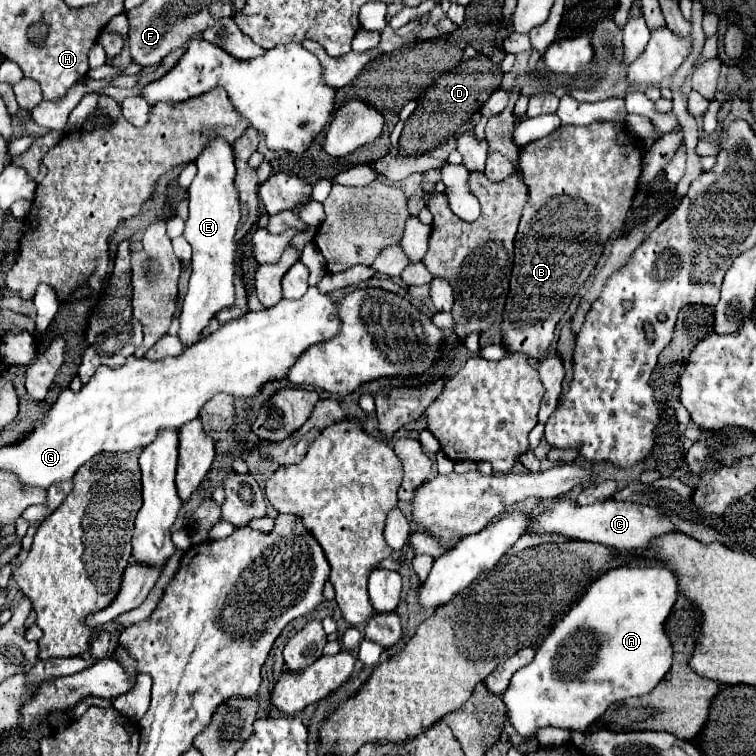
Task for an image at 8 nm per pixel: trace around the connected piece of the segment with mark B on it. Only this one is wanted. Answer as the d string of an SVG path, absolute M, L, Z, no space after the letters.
M592 122L590 126L560 126L556 132L540 138L540 140L532 140L524 146L518 146L518 160L520 160L520 172L524 176L524 182L528 186L528 202L524 206L524 212L522 212L522 220L520 220L520 226L518 226L518 234L516 234L516 240L514 240L514 270L512 270L512 278L510 278L510 292L508 292L508 300L506 300L506 310L504 310L504 316L502 316L502 334L504 334L504 344L508 350L512 352L524 352L532 358L544 358L546 352L548 352L548 346L554 338L554 330L556 330L556 324L560 322L560 318L564 316L564 312L568 310L572 298L576 296L576 292L584 286L586 278L590 276L590 272L596 268L600 256L602 256L602 250L604 250L604 244L606 240L614 234L614 232L620 232L622 226L624 226L624 220L626 220L626 214L628 214L628 208L630 208L630 202L632 198L636 196L638 192L638 180L640 180L640 174L642 174L642 164L644 164L644 146L642 146L642 140L626 140L624 144L618 144L618 134L620 132L628 132L626 128L620 128L616 122Z

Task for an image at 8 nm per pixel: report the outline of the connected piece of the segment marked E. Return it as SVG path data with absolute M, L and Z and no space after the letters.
M216 138L196 158L198 174L188 188L190 216L186 220L184 238L192 246L192 276L180 314L180 340L190 346L200 340L200 332L216 316L218 310L234 304L234 258L238 244L234 242L240 220L240 204L234 188L234 154L224 138Z

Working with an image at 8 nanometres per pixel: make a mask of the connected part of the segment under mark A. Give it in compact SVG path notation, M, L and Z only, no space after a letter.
M620 566L596 578L586 594L558 620L552 634L540 644L534 660L516 670L510 686L502 694L506 718L524 736L536 736L542 728L566 728L584 732L614 702L644 696L664 678L672 666L672 644L664 634L664 620L676 602L676 576L670 568L658 566Z

